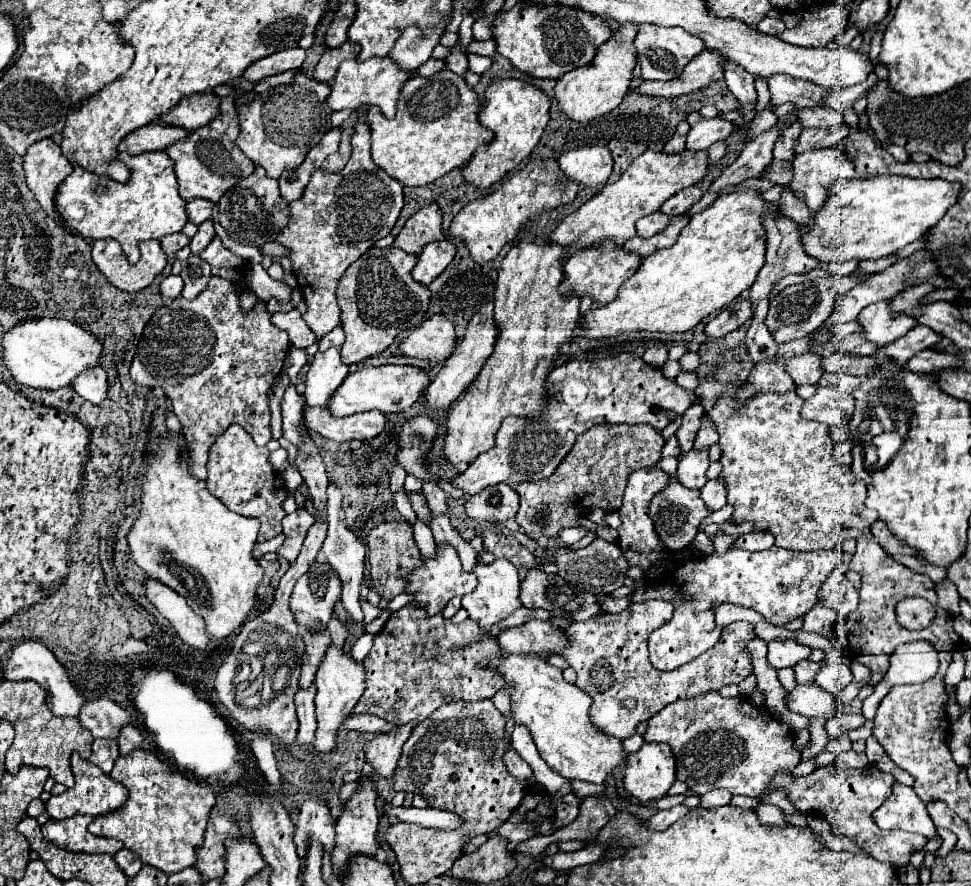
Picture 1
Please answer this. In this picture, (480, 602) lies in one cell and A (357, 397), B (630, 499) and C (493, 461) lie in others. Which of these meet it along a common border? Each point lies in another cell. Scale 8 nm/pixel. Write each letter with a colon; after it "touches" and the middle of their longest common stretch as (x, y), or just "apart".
A: apart
B: apart
C: apart

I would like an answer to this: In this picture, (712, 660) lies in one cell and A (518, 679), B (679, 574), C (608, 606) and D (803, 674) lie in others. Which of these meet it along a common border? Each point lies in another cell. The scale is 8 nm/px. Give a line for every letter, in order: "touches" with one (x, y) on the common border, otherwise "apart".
A: touches (589, 715)
B: touches (687, 661)
C: touches (618, 612)
D: apart

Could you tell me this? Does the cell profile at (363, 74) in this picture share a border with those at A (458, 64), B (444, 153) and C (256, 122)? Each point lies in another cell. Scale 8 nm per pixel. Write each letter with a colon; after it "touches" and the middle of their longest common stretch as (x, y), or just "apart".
A: apart
B: touches (396, 103)
C: touches (327, 97)

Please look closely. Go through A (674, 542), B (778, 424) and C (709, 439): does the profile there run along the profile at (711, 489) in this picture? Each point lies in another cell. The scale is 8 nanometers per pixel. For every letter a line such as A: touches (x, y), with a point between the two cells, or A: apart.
A: touches (703, 501)
B: touches (726, 489)
C: apart

